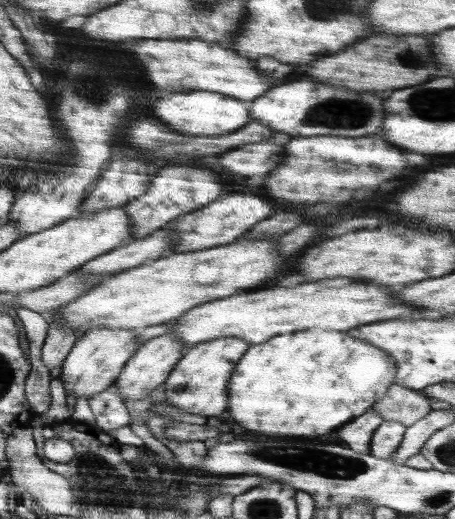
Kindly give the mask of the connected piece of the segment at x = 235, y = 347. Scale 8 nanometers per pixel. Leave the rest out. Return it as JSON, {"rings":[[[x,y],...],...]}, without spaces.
{"rings":[[[219,337],[189,349],[166,383],[170,403],[196,414],[220,415],[228,409],[228,385],[236,363],[250,343],[240,337]]]}

